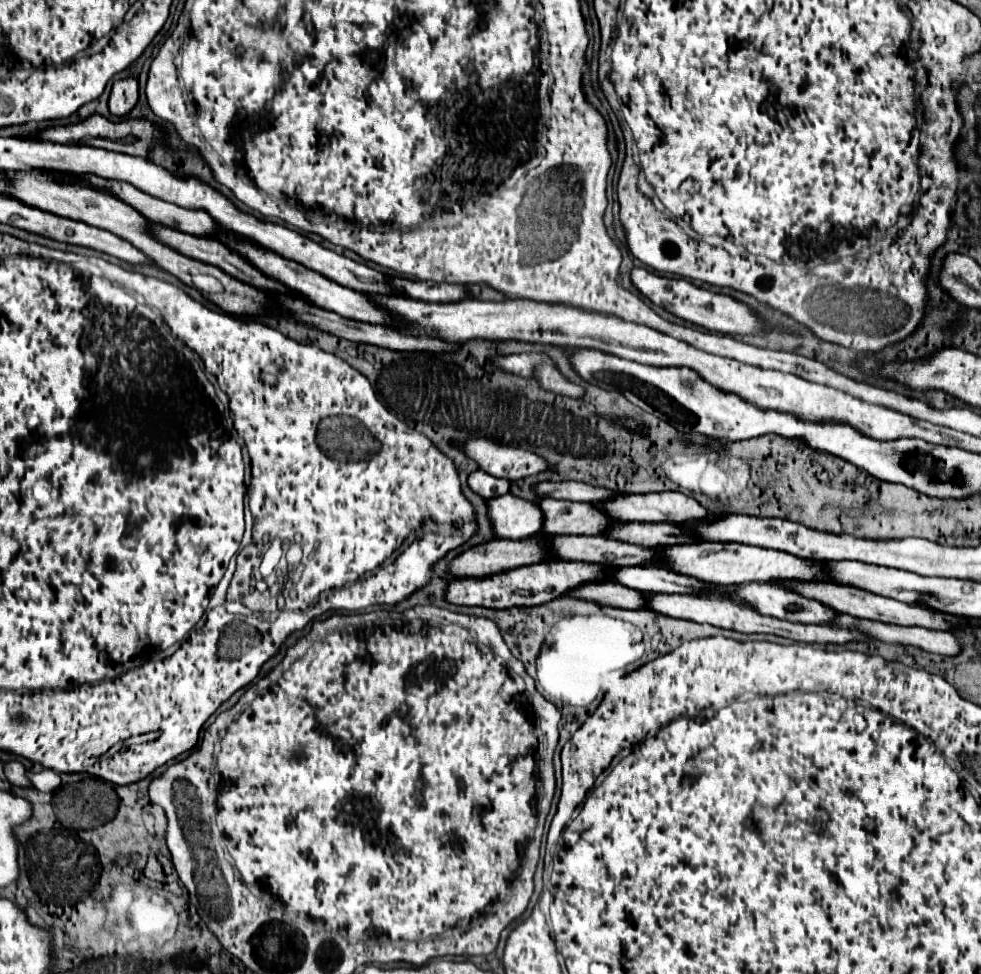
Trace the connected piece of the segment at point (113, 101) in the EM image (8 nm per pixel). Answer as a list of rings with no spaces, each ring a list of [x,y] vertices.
[[[135,78],[117,80],[111,88],[109,112],[113,116],[127,116],[133,110],[133,106],[137,104],[137,96],[139,96],[139,86],[137,86]]]

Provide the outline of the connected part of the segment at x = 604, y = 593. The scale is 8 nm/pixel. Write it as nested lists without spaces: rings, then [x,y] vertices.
[[[591,582],[581,588],[575,588],[569,592],[569,596],[591,600],[603,606],[613,606],[613,608],[625,608],[625,610],[643,610],[645,608],[645,596],[643,592],[637,592],[633,588],[625,588],[623,584],[617,582]]]

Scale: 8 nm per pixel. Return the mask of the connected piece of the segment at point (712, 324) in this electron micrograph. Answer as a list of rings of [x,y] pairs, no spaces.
[[[633,268],[631,282],[655,306],[661,306],[667,312],[671,312],[673,316],[683,318],[687,322],[693,322],[695,326],[701,326],[705,330],[723,332],[723,334],[757,334],[759,330],[767,328],[765,324],[759,322],[759,318],[755,316],[755,312],[749,306],[733,300],[731,296],[697,288],[683,278],[665,278],[665,276],[657,276],[653,272],[647,272],[645,268]]]

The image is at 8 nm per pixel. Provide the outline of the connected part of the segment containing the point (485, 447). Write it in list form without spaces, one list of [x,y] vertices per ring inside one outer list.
[[[485,438],[465,442],[463,452],[469,458],[473,458],[481,470],[485,470],[497,478],[521,480],[521,478],[551,470],[547,460],[543,460],[541,456],[537,456],[529,450],[495,444]]]

